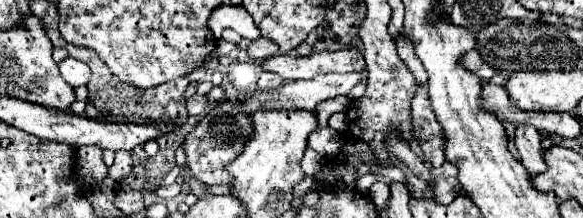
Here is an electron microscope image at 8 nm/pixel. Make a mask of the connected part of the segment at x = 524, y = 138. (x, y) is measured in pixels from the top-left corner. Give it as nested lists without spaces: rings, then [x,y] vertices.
[[[517,126],[515,144],[521,152],[521,162],[529,172],[545,172],[547,166],[541,156],[541,134],[535,130],[535,126]]]

